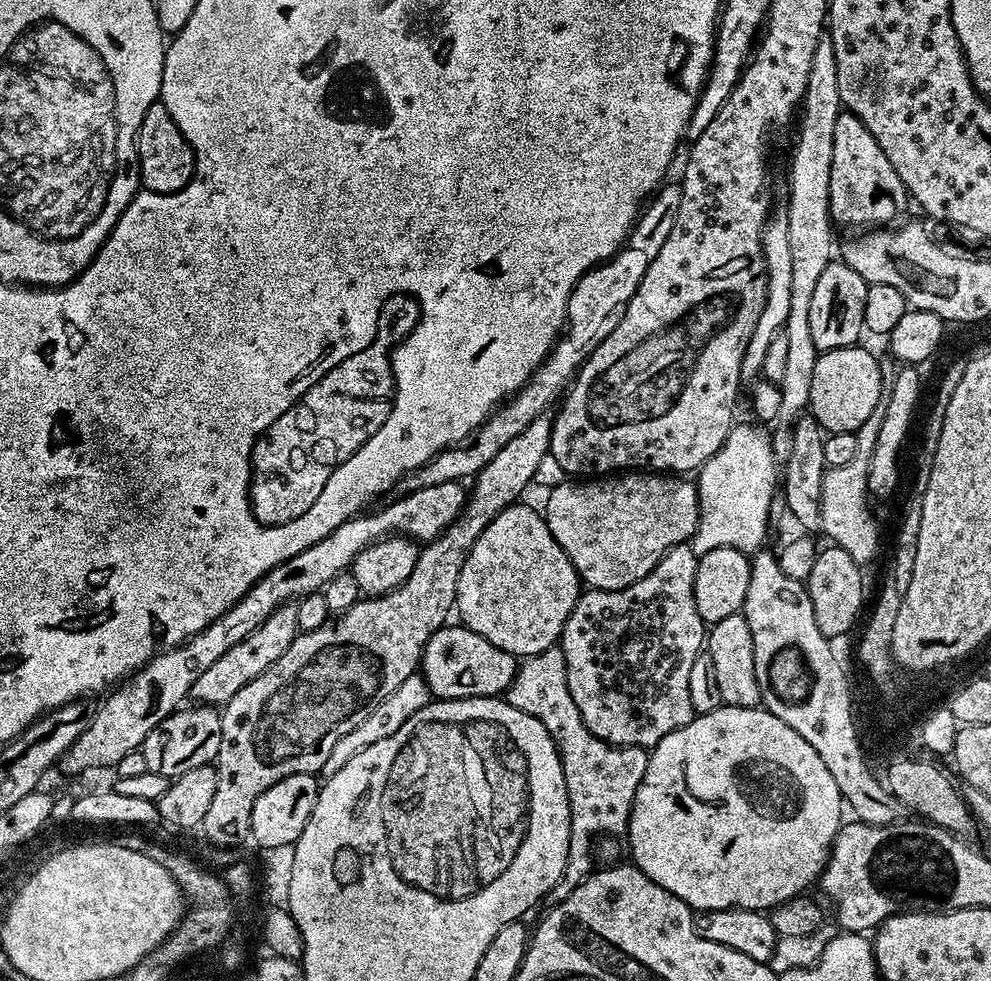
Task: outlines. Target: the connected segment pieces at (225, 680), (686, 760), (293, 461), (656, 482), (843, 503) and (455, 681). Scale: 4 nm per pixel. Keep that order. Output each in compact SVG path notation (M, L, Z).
M289 602L276 608L274 614L270 614L270 618L266 618L266 622L262 622L262 626L254 629L249 636L242 638L238 646L230 646L230 650L226 650L226 654L222 654L222 658L218 658L218 662L214 662L214 666L210 666L210 670L206 670L206 674L194 682L191 699L204 706L223 706L230 698L234 698L234 694L238 694L238 690L242 690L242 686L246 686L246 682L254 682L258 674L274 666L274 662L286 654L301 631L296 607L295 603Z
M721 706L712 712L707 712L701 716L693 715L692 721L662 738L652 747L648 753L648 765L646 774L642 774L642 782L634 794L634 802L630 810L628 819L628 831L626 841L628 848L632 851L631 863L635 867L641 868L650 879L658 882L670 894L682 898L688 907L700 912L710 910L722 910L723 908L754 908L757 910L771 910L777 904L787 900L795 900L808 887L815 885L828 862L829 851L833 845L833 840L838 834L842 818L840 818L840 808L842 809L842 797L838 790L838 782L834 782L834 774L826 770L826 762L818 758L814 746L802 738L786 722L774 718L763 707L755 708L730 708Z
M401 294L391 296L390 299L382 306L380 317L376 323L376 339L371 344L367 344L362 350L358 350L358 354L354 354L350 358L346 358L338 366L334 366L326 375L319 377L315 384L309 386L306 394L300 400L296 401L294 406L290 406L290 410L286 410L286 414L282 414L275 422L268 426L262 436L257 436L256 444L252 448L252 483L250 485L250 499L252 502L252 513L255 514L257 522L262 526L279 526L290 522L294 518L298 518L302 514L306 514L306 510L310 510L310 506L314 506L314 501L318 499L318 494L322 494L322 490L326 486L326 478L330 478L330 474L334 474L334 470L338 466L342 466L342 462L346 462L346 458L353 456L364 443L367 442L379 428L383 428L386 418L392 413L392 402L396 390L396 377L392 374L393 357L388 357L388 351L395 346L399 340L410 337L416 331L416 324L420 320L420 303L416 301L415 295Z
M628 470L623 474L609 474L603 478L568 478L565 479L564 488L558 484L548 492L548 501L542 507L542 515L548 524L550 534L559 544L564 545L564 552L570 558L576 573L580 575L581 581L588 588L601 588L602 590L618 590L646 578L650 570L660 561L668 551L674 546L691 541L692 535L696 533L696 527L700 521L700 494L695 483L691 479L685 478L680 474L657 474L651 470Z
M884 405L874 406L874 414L866 418L866 422L856 433L856 453L846 466L828 468L824 474L821 494L822 532L829 536L835 547L846 550L850 558L861 566L867 566L876 556L880 548L880 532L876 529L876 520L868 509L870 497L868 494L868 471L874 454L874 446L878 438L878 430L884 421Z
M449 623L440 628L424 644L424 654L420 657L418 668L423 675L424 683L428 685L429 693L438 700L461 700L471 696L499 697L501 694L507 693L512 679L516 676L517 657L513 656L511 652L494 646L494 642L482 638L482 634L465 628L463 623L455 623Z

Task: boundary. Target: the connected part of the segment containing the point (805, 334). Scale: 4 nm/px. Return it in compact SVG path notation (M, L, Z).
M824 34L821 35L818 46L814 50L814 62L810 66L810 78L808 79L808 85L804 91L804 99L802 101L802 115L799 117L800 120L800 137L796 140L796 149L792 152L792 169L788 172L788 205L786 205L786 211L788 214L788 237L790 238L790 255L792 261L794 262L794 267L791 268L791 293L790 293L790 318L786 318L786 326L783 330L783 336L786 338L786 371L782 374L782 382L780 383L780 393L782 394L782 406L778 409L778 414L776 415L776 420L779 421L775 425L776 432L771 433L772 437L772 449L776 451L777 457L786 458L790 454L791 448L791 438L793 434L793 429L791 427L787 428L784 424L792 424L796 419L799 418L803 412L809 407L808 399L810 398L810 382L814 378L814 366L816 365L816 357L818 355L818 350L814 346L814 338L810 334L810 298L814 298L814 286L818 286L818 278L822 278L822 270L826 270L826 266L830 266L834 262L835 254L838 252L838 240L836 244L836 236L832 233L832 224L834 225L834 217L830 206L828 205L828 191L830 190L830 162L832 161L832 155L834 154L834 122L838 122L840 113L842 111L842 105L840 102L840 91L838 90L838 66L836 65L836 54L834 52L834 46L832 45L831 35Z

